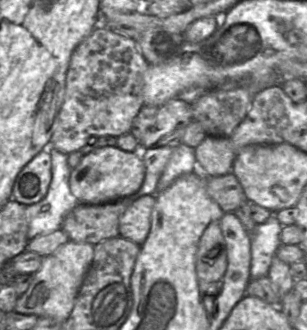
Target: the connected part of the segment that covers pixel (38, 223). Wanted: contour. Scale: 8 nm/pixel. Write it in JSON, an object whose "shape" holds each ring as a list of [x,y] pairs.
{"shape":[[[48,149],[52,162],[52,179],[48,192],[40,202],[25,206],[29,240],[60,230],[65,217],[80,204],[69,187],[72,169],[67,154]]]}

